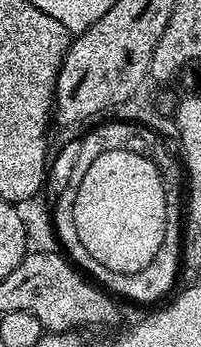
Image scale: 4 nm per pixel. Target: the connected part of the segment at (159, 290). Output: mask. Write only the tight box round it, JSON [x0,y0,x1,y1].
[53,180,185,305]

